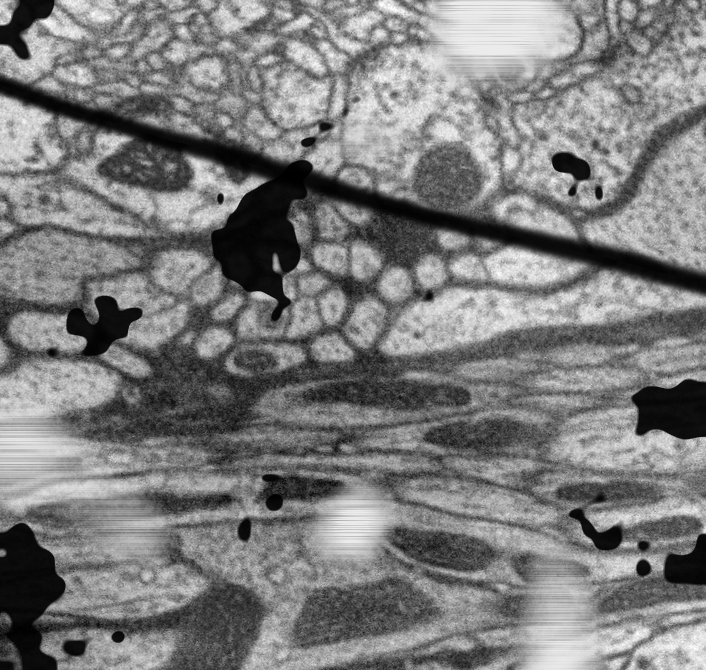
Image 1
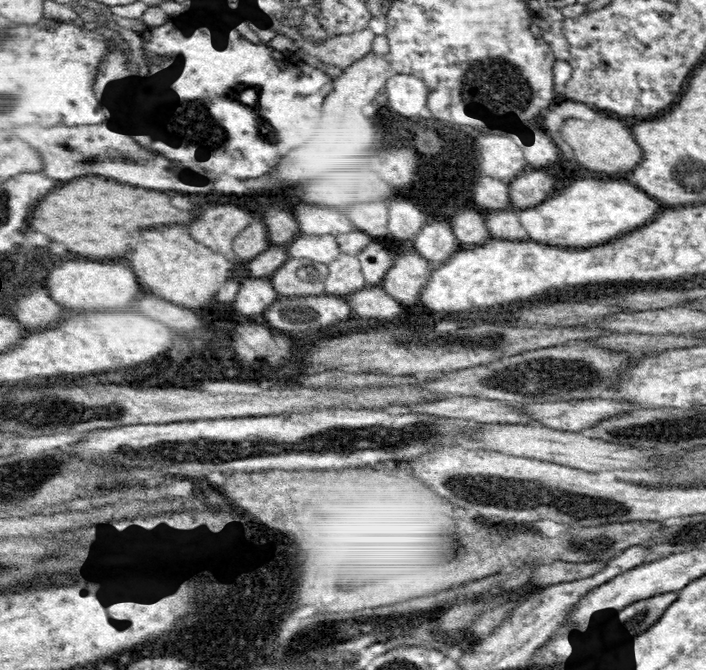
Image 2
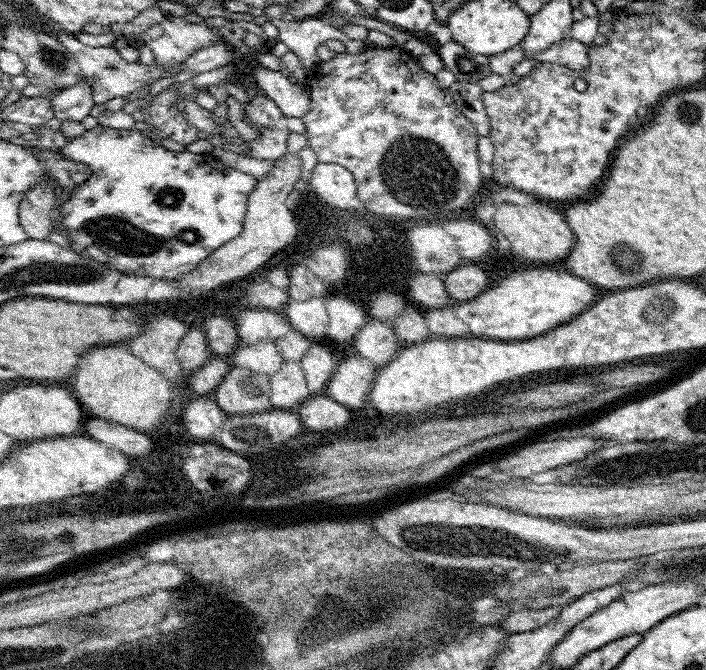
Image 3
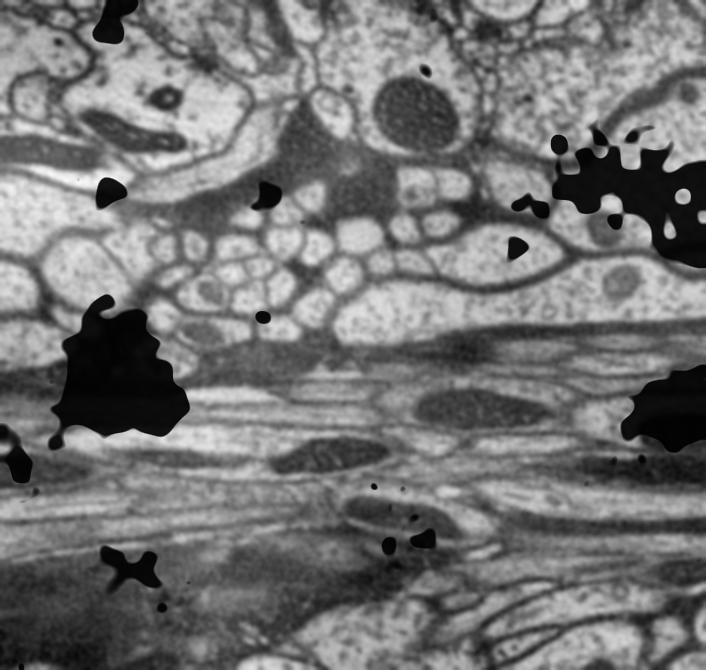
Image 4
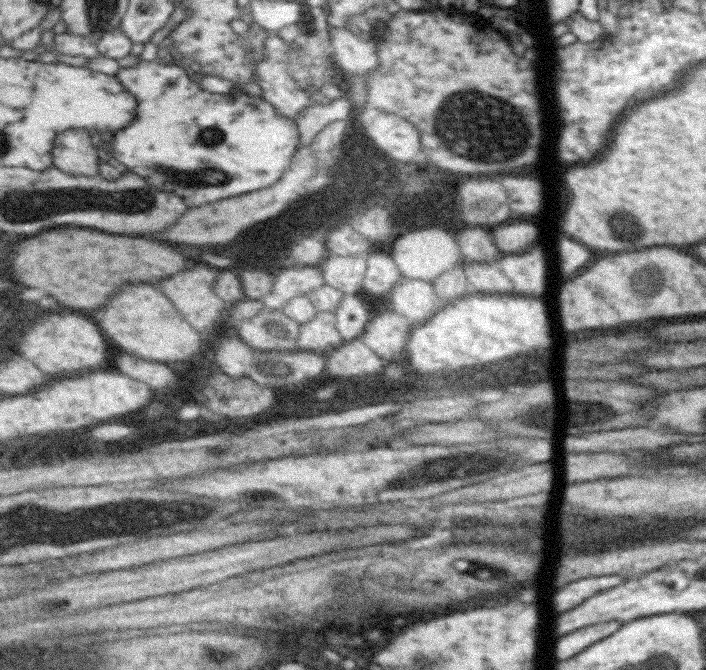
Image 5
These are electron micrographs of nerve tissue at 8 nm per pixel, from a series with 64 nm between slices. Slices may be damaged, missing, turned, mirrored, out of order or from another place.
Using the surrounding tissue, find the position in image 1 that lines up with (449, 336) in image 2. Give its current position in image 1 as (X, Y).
(407, 390)

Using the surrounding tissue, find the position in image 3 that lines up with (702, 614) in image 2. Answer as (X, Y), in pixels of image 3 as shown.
(664, 656)

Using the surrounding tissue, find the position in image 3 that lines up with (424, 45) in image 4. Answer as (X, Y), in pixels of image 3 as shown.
(415, 97)

